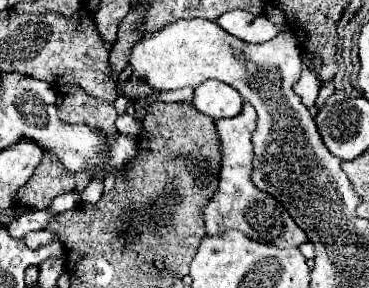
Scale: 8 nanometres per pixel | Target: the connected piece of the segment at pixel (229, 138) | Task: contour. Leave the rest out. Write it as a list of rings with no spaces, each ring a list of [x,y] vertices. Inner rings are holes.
[[[243,104],[243,112],[235,118],[227,120],[215,120],[217,132],[223,144],[223,166],[219,172],[219,186],[207,208],[203,210],[207,236],[221,234],[223,228],[237,228],[249,238],[255,238],[257,242],[269,242],[279,248],[293,248],[307,242],[307,234],[293,222],[293,218],[287,214],[287,210],[263,190],[255,188],[251,182],[253,174],[253,144],[251,144],[251,132],[257,126],[257,114],[251,108],[251,104]]]

